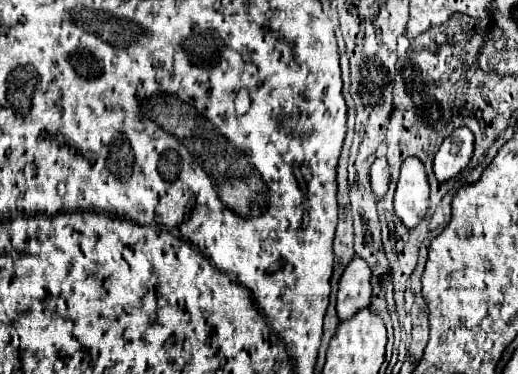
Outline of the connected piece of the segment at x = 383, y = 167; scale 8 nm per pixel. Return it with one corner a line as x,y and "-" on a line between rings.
377,157
375,163
371,165
371,189
377,197
377,201
381,201
387,193
389,187
389,165
385,161
385,157

